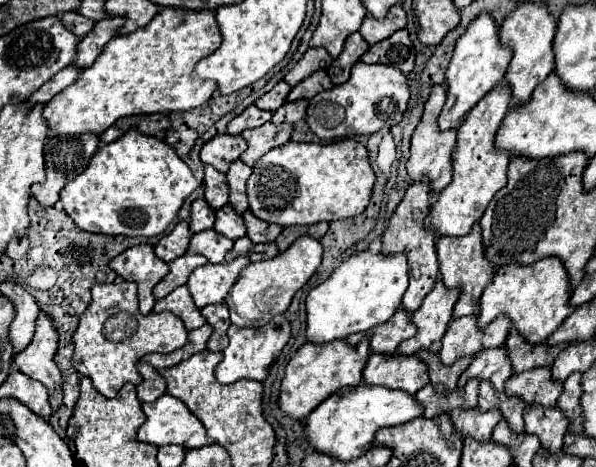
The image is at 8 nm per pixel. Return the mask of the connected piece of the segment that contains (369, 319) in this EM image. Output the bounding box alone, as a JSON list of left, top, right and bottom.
[307,250,407,344]

